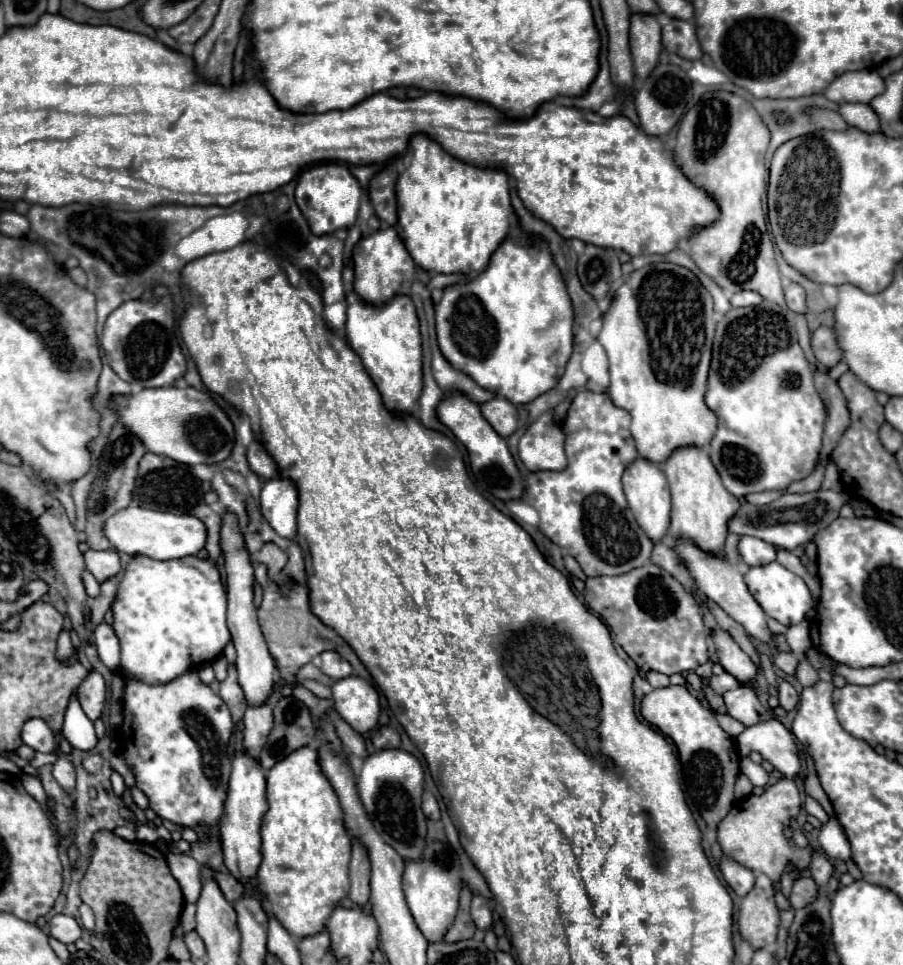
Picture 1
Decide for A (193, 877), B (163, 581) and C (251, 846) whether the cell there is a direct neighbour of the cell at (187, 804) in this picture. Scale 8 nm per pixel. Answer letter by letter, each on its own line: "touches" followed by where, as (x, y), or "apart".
A: apart
B: touches (159, 684)
C: touches (226, 790)

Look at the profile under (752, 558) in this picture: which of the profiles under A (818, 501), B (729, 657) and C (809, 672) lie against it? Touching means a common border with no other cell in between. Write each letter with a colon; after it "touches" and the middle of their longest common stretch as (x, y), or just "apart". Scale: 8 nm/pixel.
A: touches (760, 539)
B: apart
C: apart

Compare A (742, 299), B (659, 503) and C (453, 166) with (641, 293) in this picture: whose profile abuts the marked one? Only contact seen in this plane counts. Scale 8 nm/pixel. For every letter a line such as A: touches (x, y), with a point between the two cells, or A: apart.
A: apart
B: touches (648, 460)
C: apart

